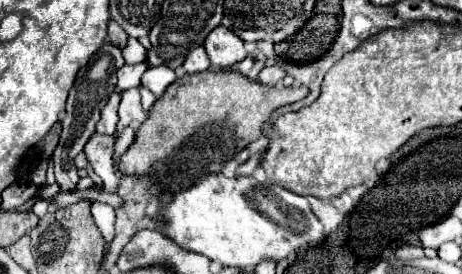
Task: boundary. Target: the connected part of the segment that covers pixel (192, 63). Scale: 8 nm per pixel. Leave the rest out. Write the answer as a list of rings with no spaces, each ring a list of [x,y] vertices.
[[[196,47],[194,51],[190,51],[190,55],[184,61],[184,69],[186,73],[198,73],[198,71],[206,71],[210,67],[208,63],[208,55],[204,51],[204,47]]]

